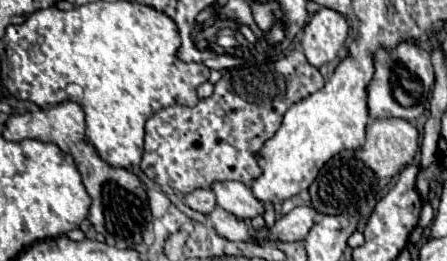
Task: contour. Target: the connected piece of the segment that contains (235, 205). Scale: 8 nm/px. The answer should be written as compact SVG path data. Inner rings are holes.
M242 182L212 184L212 192L216 194L216 200L224 210L232 212L234 216L238 216L242 220L256 218L256 216L264 214L264 210L266 210L266 204L262 200L258 200L252 194L252 188L248 188Z

